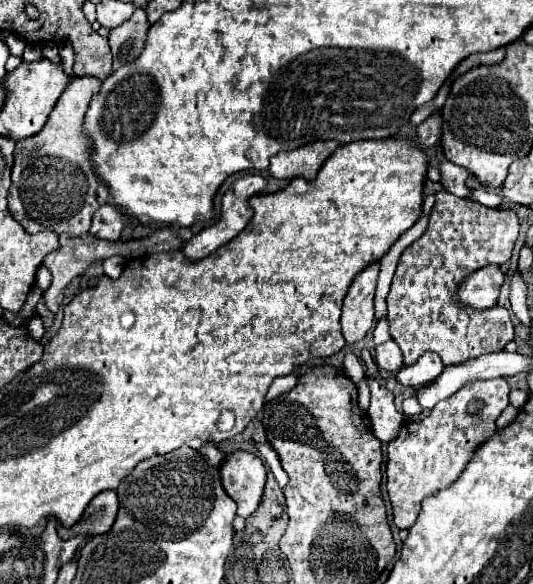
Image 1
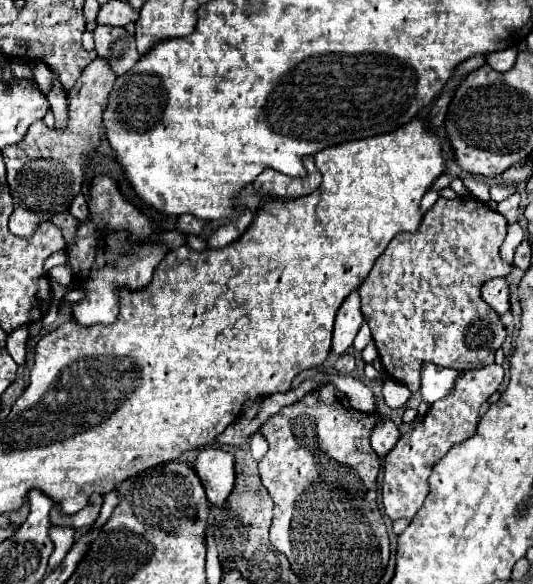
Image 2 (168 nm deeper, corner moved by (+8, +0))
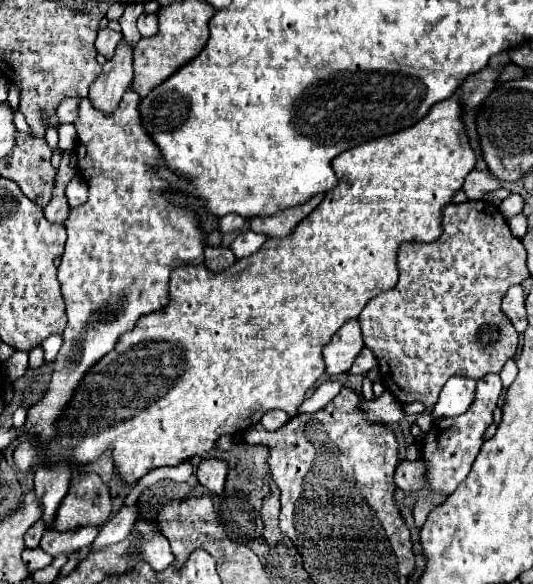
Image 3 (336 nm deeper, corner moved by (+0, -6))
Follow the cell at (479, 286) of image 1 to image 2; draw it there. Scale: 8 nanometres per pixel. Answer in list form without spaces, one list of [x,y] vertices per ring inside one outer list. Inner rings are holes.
[[[506,278],[488,280],[488,284],[482,288],[482,296],[500,316],[510,310],[510,284]]]

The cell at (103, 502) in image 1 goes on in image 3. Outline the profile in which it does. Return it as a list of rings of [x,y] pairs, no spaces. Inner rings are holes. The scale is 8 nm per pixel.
[[[74,472],[70,480],[70,490],[58,508],[54,530],[102,526],[108,520],[110,510],[110,492],[100,476]]]

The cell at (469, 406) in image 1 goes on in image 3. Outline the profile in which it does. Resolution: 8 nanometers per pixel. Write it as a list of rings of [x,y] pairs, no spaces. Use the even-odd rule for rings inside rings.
[[[486,374],[476,384],[476,398],[468,412],[454,416],[454,418],[438,418],[434,420],[430,432],[424,436],[422,444],[422,456],[420,460],[426,466],[424,486],[412,494],[404,494],[404,506],[408,510],[414,510],[416,498],[428,498],[428,496],[450,496],[456,486],[464,480],[464,476],[470,472],[472,462],[476,454],[480,452],[480,446],[484,444],[484,430],[488,424],[492,424],[492,412],[496,408],[496,402],[502,392],[502,380],[498,374]]]

